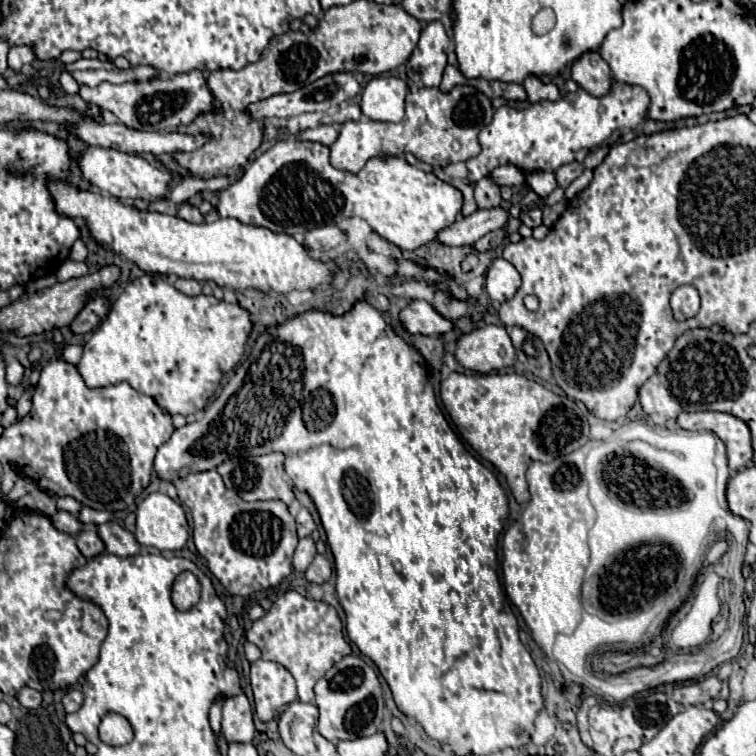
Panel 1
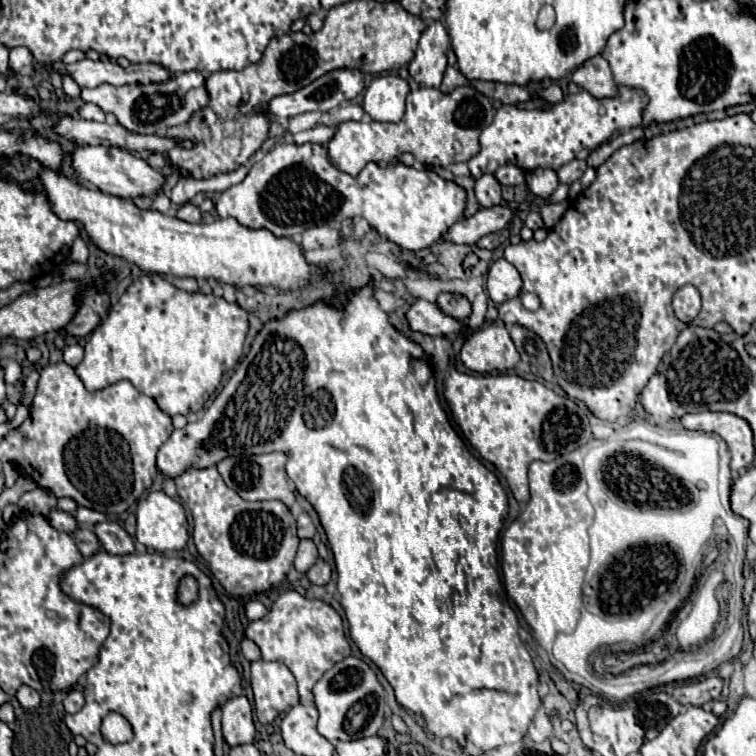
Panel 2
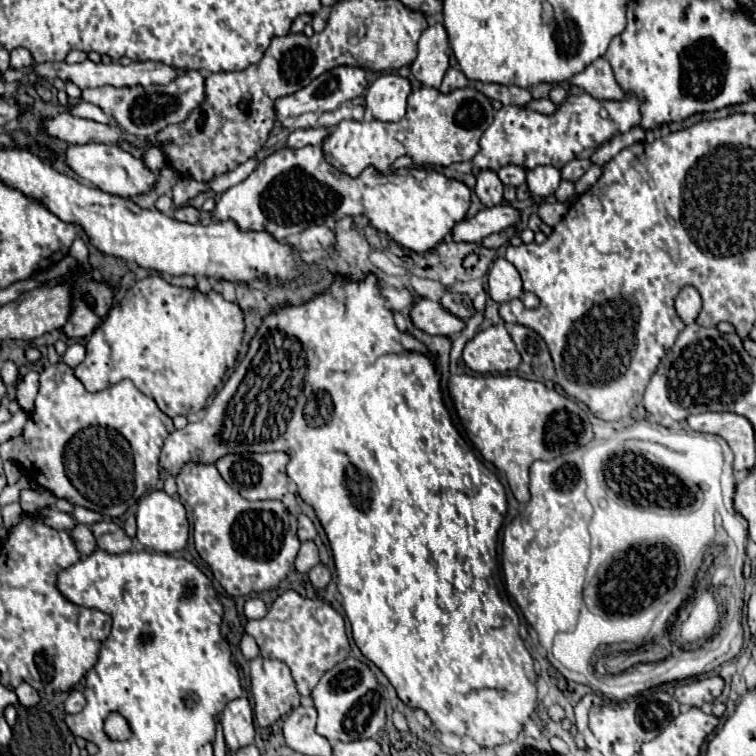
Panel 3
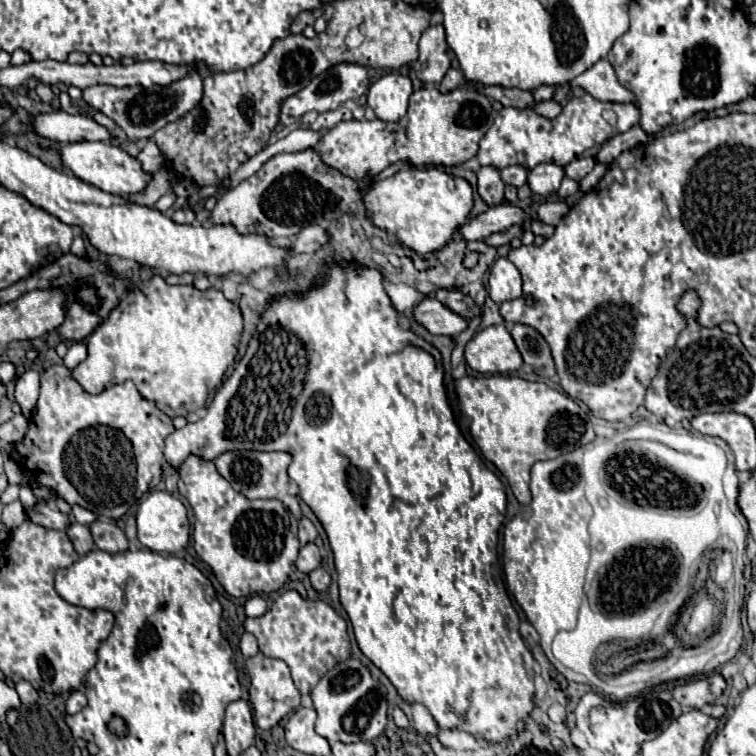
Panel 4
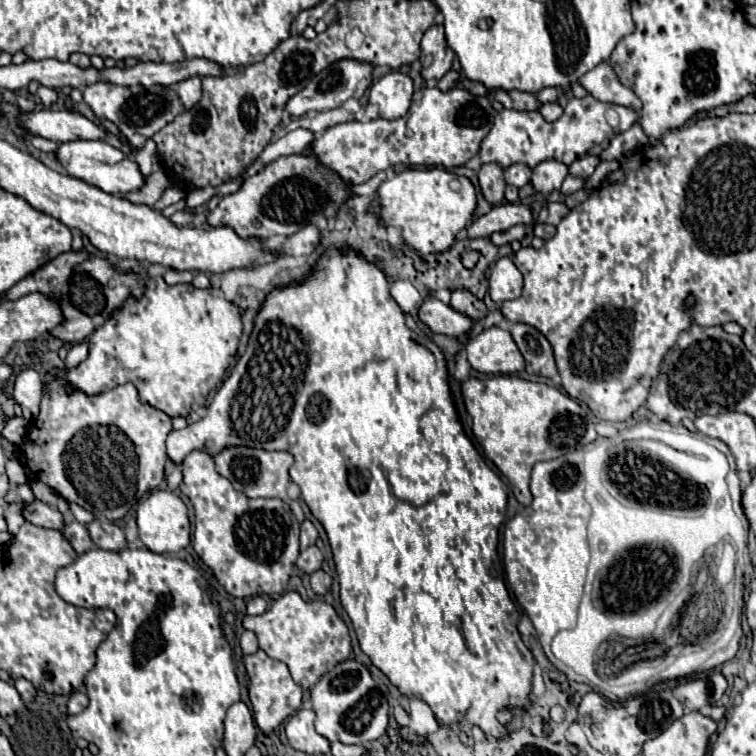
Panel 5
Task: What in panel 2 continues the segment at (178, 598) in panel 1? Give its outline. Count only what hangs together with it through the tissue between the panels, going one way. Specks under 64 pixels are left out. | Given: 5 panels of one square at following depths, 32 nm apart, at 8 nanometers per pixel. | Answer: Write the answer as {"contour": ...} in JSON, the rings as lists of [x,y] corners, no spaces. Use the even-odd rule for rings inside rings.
{"contour":[[[186,576],[180,582],[180,602],[190,604],[192,600],[196,600],[196,582],[192,580],[192,576]]]}

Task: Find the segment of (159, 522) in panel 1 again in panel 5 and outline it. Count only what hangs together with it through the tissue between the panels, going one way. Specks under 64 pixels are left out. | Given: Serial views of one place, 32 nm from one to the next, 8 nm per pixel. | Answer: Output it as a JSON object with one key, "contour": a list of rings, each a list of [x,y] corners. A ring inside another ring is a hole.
{"contour":[[[153,490],[138,502],[136,523],[140,540],[148,546],[148,550],[156,554],[176,554],[190,544],[190,520],[188,508],[170,490]]]}

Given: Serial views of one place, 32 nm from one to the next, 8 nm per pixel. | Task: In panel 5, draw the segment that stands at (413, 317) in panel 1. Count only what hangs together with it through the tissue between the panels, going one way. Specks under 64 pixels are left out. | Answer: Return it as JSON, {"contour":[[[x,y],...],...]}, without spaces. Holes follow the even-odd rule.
{"contour":[[[428,298],[420,306],[420,320],[438,334],[446,336],[464,336],[472,330],[472,318],[462,312],[456,312],[450,304],[440,302],[438,298]]]}

